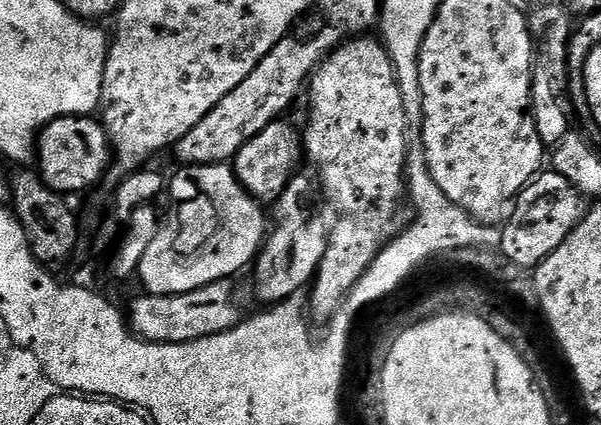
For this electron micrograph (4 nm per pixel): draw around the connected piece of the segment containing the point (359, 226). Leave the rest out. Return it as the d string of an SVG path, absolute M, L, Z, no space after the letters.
M351 38L339 45L318 68L315 69L315 75L310 77L309 92L311 88L311 121L307 124L307 129L301 132L301 148L307 156L315 164L323 164L323 184L327 187L327 200L331 204L336 204L343 211L343 217L340 218L329 232L327 241L327 249L325 250L325 258L321 258L319 271L316 272L313 281L313 287L310 289L311 300L309 296L309 312L312 317L315 316L322 322L330 321L336 312L344 307L345 301L351 294L351 289L365 274L365 270L375 261L375 257L399 235L401 231L401 223L399 224L399 211L403 208L403 196L405 200L405 177L408 175L407 170L407 154L409 151L409 143L407 144L407 136L409 137L409 129L407 127L407 111L401 102L401 90L397 86L397 78L395 77L395 67L389 58L387 49L383 47L378 39L367 40L371 38Z

